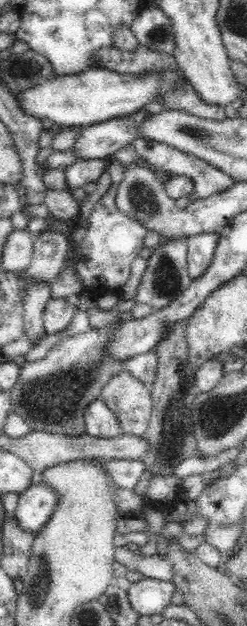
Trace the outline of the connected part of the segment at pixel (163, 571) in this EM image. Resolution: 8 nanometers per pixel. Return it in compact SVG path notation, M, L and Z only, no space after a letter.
M128 546L117 547L115 550L117 562L121 562L128 571L139 571L143 576L161 581L174 583L175 566L165 557L141 557L133 554Z

